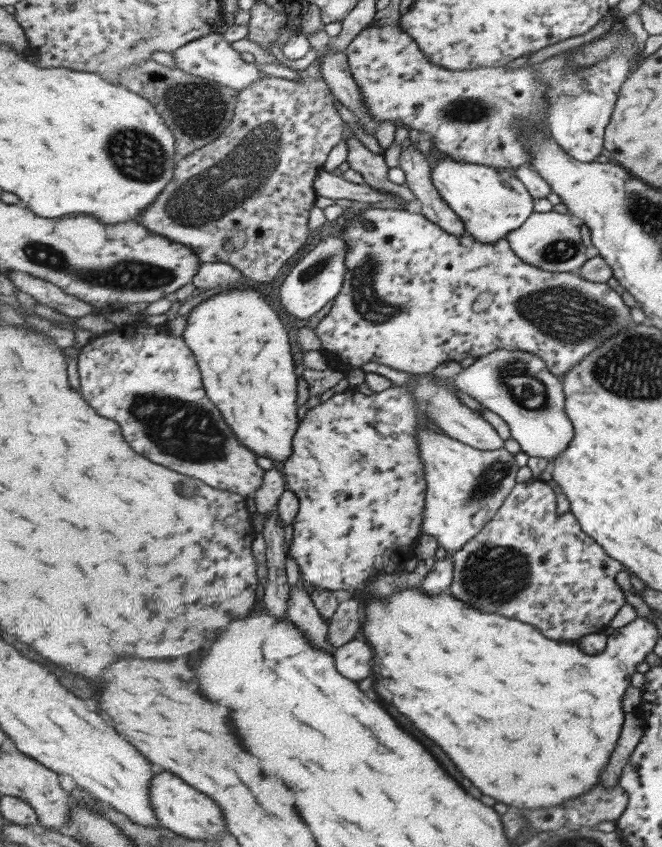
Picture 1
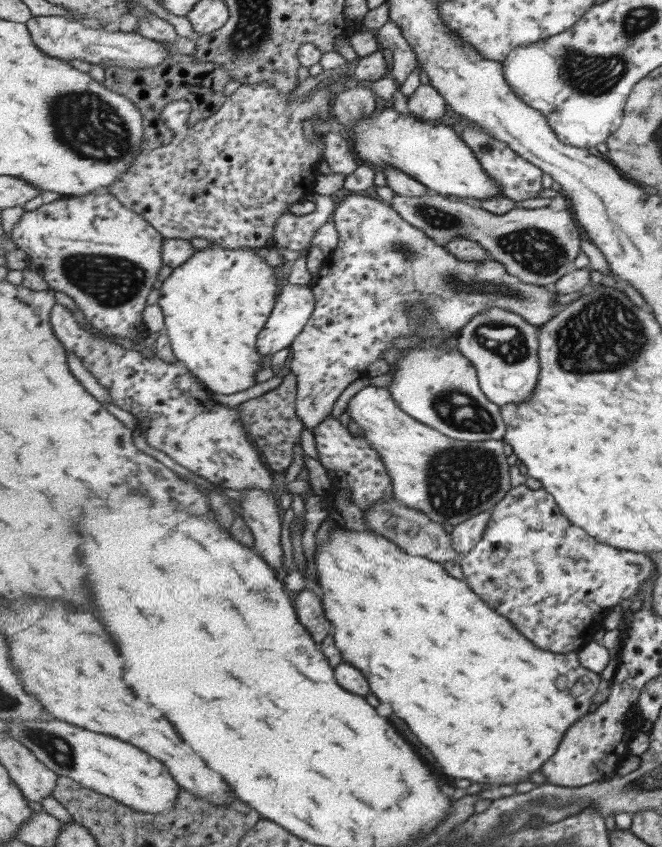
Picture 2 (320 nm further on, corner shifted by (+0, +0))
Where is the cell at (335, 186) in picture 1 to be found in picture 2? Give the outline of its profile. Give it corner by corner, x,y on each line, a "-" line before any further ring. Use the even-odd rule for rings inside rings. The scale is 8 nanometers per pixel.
434,192
425,196
395,195
392,207
406,221
426,232
429,238
446,246
452,238
466,236
478,242
489,253
489,257
501,261
510,273
519,276
525,284
556,284
560,278
577,270
575,260
581,254
584,233
575,214
567,209
515,208
507,214
498,215
475,204
447,200

